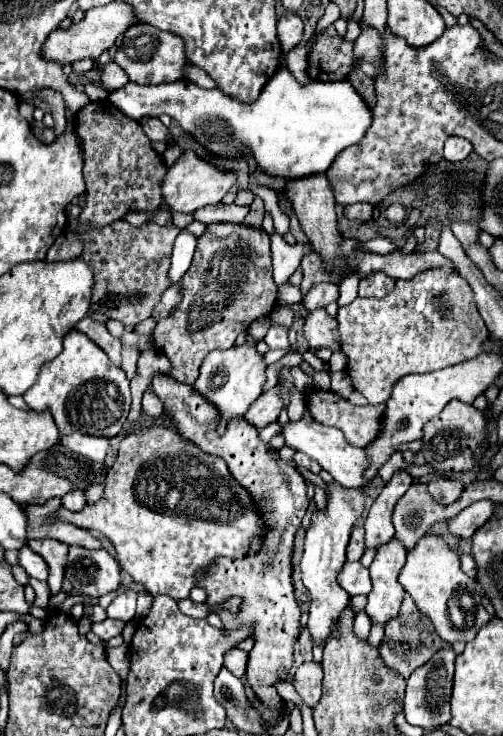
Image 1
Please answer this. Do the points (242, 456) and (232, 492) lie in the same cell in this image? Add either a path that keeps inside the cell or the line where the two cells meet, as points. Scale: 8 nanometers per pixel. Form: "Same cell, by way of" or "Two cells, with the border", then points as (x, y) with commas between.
Two cells, with the border (203, 450), (226, 461), (232, 476), (244, 488), (248, 489), (249, 495), (252, 495), (253, 503), (257, 505), (259, 515), (263, 518)

